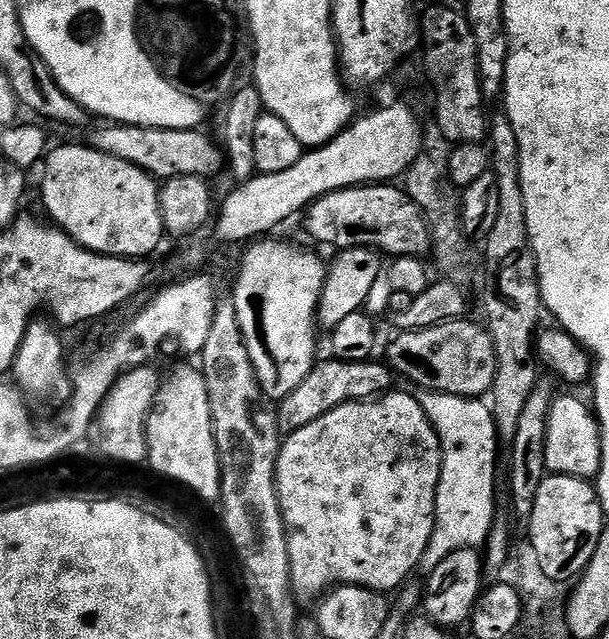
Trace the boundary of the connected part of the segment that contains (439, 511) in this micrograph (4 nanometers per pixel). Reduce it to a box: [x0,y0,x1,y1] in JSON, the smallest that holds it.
[411,387,499,573]

